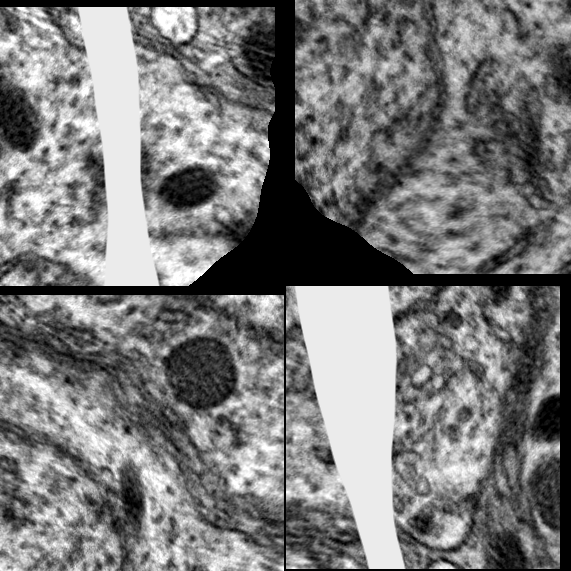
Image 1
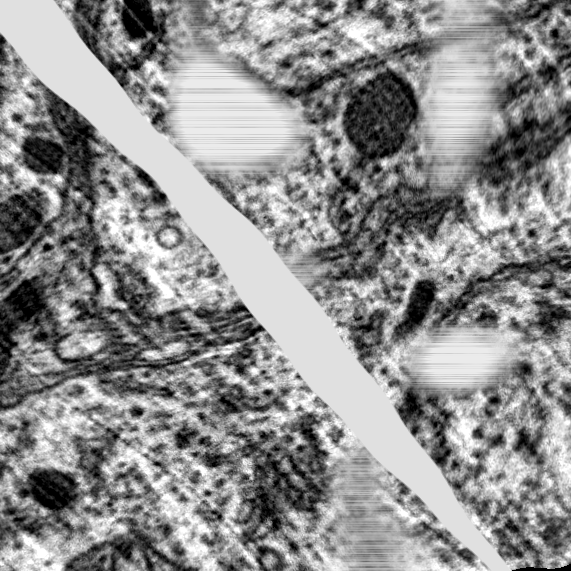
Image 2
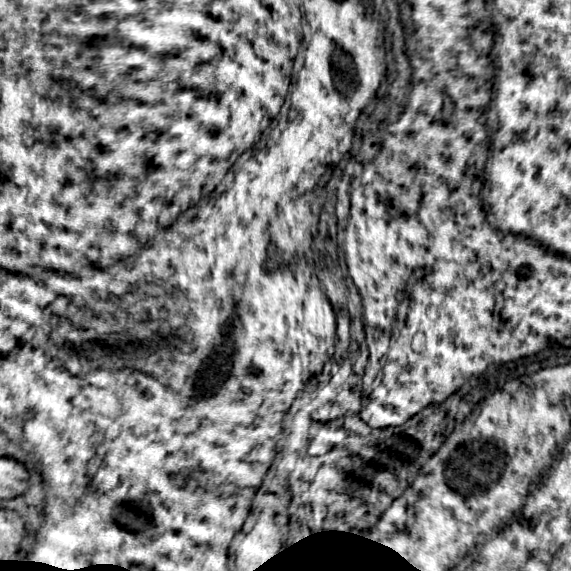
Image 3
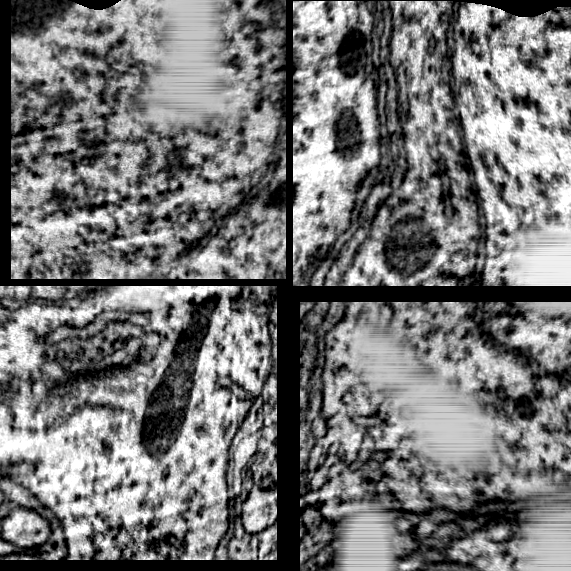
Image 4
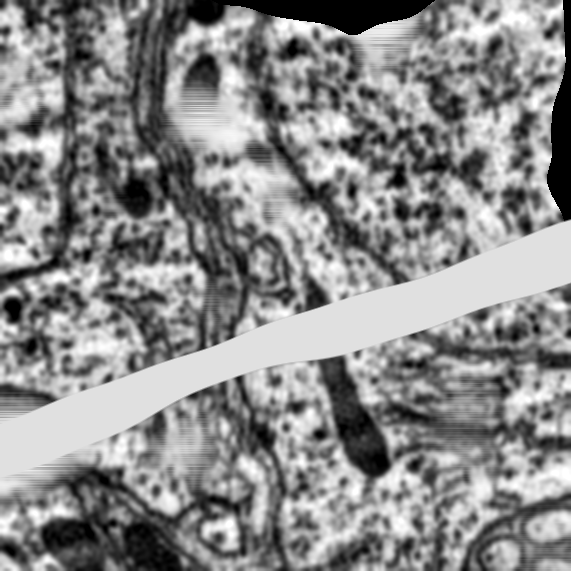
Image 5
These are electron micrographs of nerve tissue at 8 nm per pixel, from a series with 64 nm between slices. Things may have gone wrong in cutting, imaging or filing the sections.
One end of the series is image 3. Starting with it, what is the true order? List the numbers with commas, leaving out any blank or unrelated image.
3, 5, 4, 1, 2

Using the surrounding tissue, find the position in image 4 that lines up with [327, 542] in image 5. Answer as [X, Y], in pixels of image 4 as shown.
[191, 531]

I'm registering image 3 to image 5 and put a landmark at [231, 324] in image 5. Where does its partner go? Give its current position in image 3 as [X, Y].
[332, 307]

